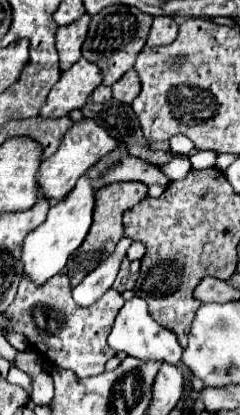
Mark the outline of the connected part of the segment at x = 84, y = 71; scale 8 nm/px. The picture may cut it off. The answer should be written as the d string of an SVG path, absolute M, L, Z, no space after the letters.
M85 58L77 60L69 70L61 72L59 82L51 88L45 106L41 108L43 118L61 118L71 110L81 108L91 92L103 82L103 72L97 64Z

